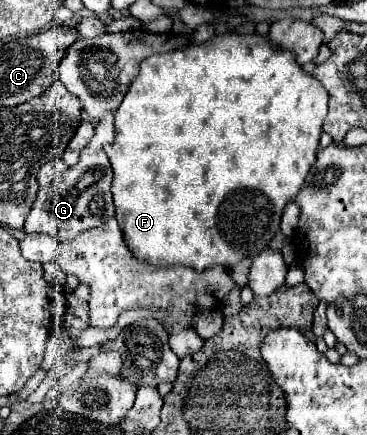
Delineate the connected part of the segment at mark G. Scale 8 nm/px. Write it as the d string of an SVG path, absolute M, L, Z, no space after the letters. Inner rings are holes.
M114 113L104 115L104 119L98 121L96 133L90 139L90 143L82 149L80 161L74 167L68 167L62 175L58 175L48 187L38 189L38 197L26 217L26 229L30 233L46 233L58 241L72 239L80 231L100 227L110 217L114 217L114 201L110 193L112 185L112 169L110 161L104 153L104 143L112 141L114 137ZM84 173L92 173L92 183L88 187L78 187Z

